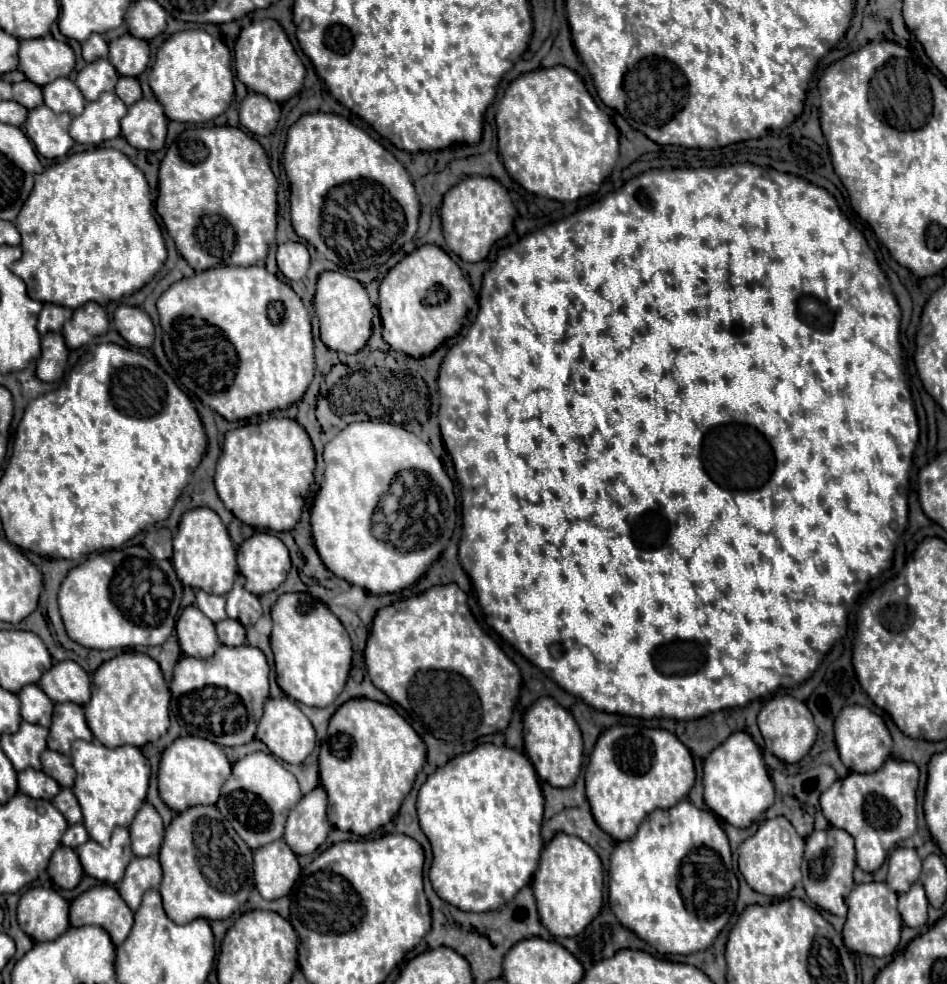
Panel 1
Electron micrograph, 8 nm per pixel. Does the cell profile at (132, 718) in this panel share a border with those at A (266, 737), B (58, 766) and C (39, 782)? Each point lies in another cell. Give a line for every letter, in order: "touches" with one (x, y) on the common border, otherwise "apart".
A: apart
B: apart
C: apart

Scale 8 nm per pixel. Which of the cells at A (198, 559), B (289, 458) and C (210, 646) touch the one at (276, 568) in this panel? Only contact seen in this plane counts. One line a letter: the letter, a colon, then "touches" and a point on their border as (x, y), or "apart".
A: touches (236, 559)
B: touches (266, 530)
C: apart

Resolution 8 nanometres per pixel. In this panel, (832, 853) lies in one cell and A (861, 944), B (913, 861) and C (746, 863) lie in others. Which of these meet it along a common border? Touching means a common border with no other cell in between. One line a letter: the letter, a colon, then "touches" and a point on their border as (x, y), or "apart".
A: touches (846, 900)
B: apart
C: touches (801, 861)

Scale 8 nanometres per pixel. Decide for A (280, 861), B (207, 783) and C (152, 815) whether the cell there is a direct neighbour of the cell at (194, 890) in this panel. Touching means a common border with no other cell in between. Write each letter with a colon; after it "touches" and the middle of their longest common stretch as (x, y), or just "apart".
A: touches (252, 869)
B: touches (193, 805)
C: touches (162, 841)

